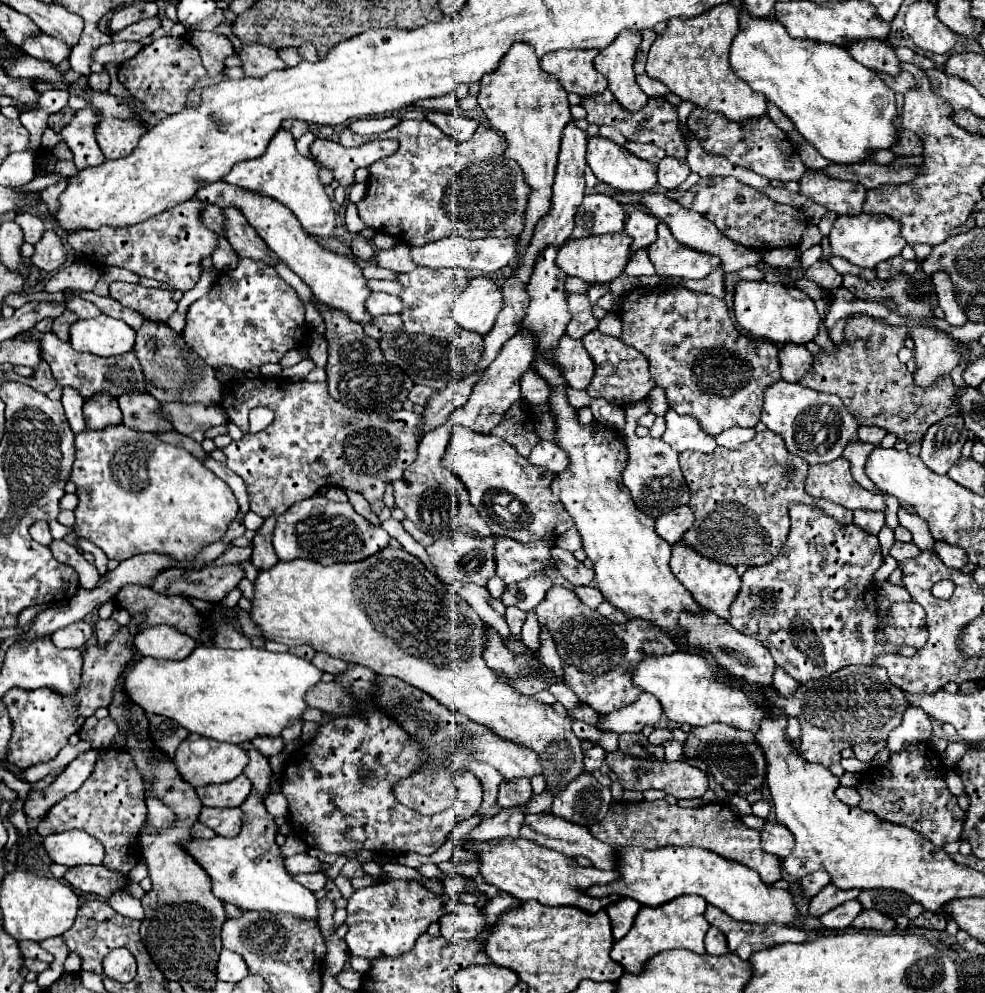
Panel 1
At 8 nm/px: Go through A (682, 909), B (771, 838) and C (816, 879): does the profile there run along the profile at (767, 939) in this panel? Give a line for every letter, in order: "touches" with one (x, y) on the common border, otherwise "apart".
A: touches (706, 917)
B: apart
C: apart

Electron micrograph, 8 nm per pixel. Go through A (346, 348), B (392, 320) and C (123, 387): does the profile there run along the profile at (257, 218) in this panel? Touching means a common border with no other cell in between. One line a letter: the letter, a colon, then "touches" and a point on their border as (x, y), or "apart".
A: touches (340, 311)
B: touches (370, 323)
C: apart

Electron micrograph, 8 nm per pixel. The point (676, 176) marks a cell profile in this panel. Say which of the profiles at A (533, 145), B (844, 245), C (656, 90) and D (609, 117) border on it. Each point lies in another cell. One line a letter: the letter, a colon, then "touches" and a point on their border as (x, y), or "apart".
A: apart
B: apart
C: apart
D: touches (675, 157)

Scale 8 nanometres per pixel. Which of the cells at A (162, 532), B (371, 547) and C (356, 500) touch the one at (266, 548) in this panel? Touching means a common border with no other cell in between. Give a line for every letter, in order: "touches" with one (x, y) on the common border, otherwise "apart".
A: apart
B: touches (272, 542)
C: apart

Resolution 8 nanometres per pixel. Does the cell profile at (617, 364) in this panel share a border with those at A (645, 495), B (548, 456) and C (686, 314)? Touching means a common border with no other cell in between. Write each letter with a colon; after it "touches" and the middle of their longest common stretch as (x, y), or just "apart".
A: touches (635, 401)
B: apart
C: touches (644, 355)

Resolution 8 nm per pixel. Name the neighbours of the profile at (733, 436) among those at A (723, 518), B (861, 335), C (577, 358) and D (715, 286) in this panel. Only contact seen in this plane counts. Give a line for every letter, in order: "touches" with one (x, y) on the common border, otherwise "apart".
A: touches (738, 446)
B: apart
C: apart
D: apart

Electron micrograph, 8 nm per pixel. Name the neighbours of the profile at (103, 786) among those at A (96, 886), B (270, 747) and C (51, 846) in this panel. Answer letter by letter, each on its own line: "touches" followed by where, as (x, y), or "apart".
A: touches (114, 871)
B: apart
C: touches (86, 833)

